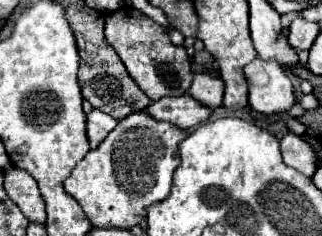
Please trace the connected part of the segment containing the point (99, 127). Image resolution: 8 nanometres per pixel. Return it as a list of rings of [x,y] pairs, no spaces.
[[[93,108],[89,114],[87,114],[87,138],[89,138],[89,146],[91,150],[95,150],[105,138],[107,134],[117,126],[117,120],[97,108]]]

